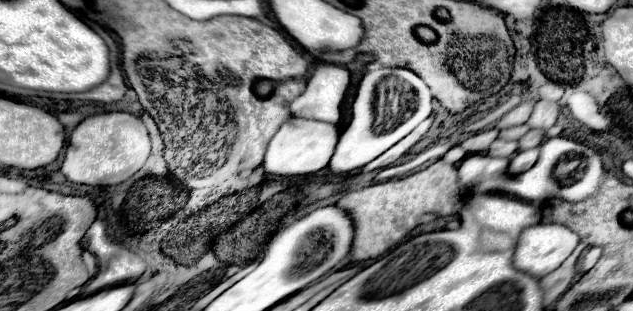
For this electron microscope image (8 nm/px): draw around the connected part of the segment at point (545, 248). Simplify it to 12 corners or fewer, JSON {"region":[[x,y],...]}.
{"region":[[561,224],[521,232],[517,270],[543,278],[577,248],[579,236]]}

